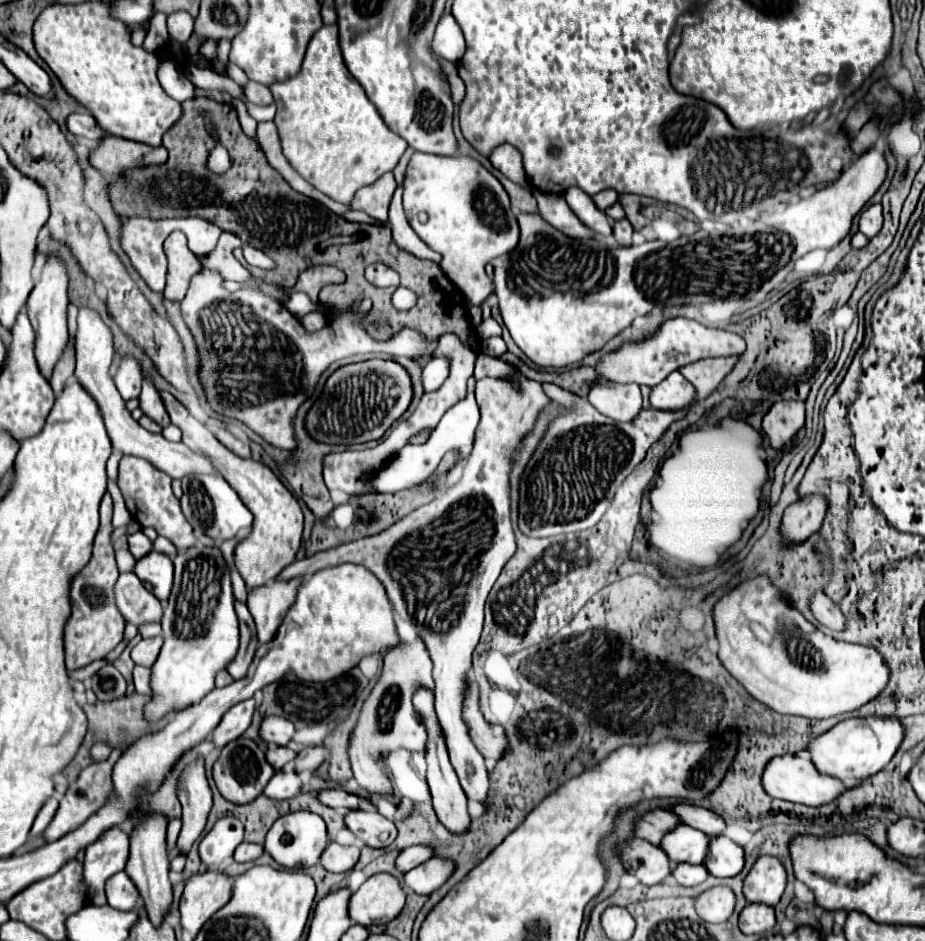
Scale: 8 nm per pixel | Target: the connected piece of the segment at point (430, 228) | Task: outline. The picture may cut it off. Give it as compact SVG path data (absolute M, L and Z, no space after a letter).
M415 152L407 164L403 180L403 206L417 236L443 256L439 266L447 272L447 278L459 288L469 304L481 304L494 289L492 280L485 274L485 266L493 258L513 252L515 244L519 244L519 224L509 210L507 192L499 180L469 156L433 156Z

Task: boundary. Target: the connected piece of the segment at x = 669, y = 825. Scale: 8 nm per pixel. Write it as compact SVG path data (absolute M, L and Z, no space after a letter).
M649 810L645 812L637 822L635 822L635 828L633 828L633 834L651 842L651 844L659 844L663 834L673 830L675 826L679 824L679 818L667 810Z

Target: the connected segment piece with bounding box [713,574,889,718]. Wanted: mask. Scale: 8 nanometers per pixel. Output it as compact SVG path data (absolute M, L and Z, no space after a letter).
M765 574L743 580L729 594L719 598L713 608L713 620L719 640L719 660L751 696L767 704L773 712L803 718L831 718L859 710L887 686L889 668L875 648L839 642L817 630L801 612L795 612L795 608L787 604L787 598Z

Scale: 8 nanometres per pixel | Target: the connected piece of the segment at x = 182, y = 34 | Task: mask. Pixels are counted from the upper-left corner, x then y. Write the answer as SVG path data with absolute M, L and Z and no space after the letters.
M173 12L167 18L167 29L170 39L185 43L193 32L193 16L189 12Z

